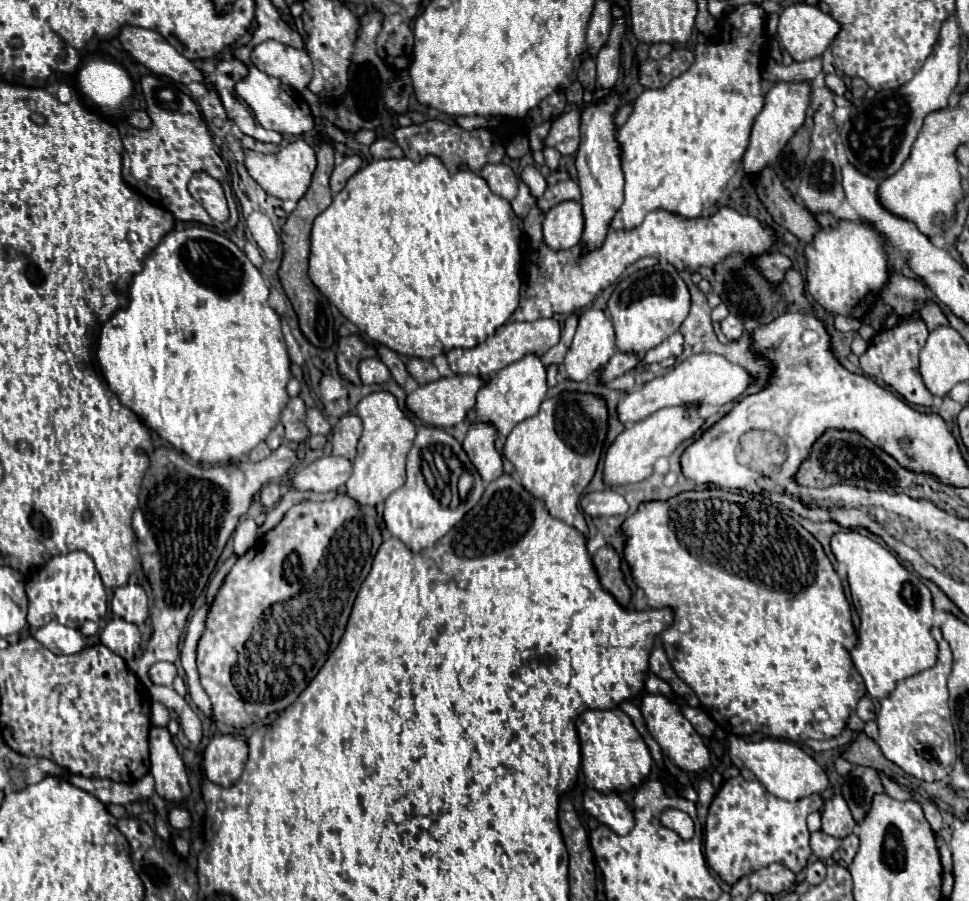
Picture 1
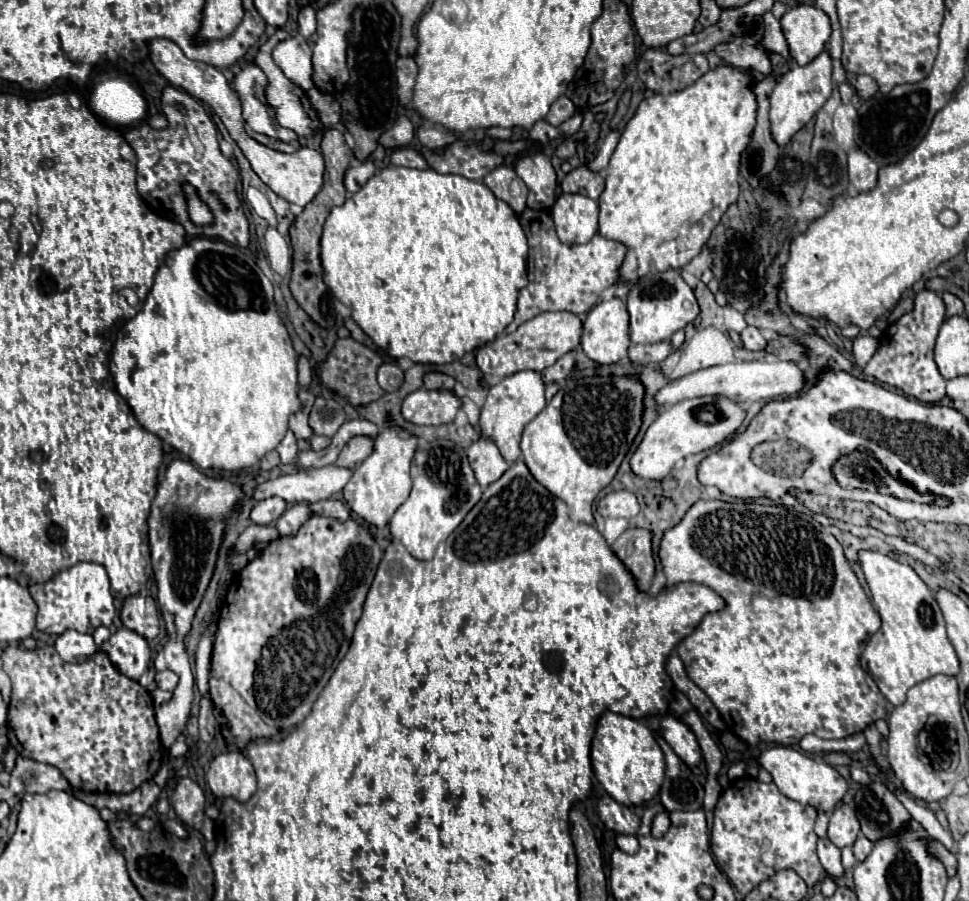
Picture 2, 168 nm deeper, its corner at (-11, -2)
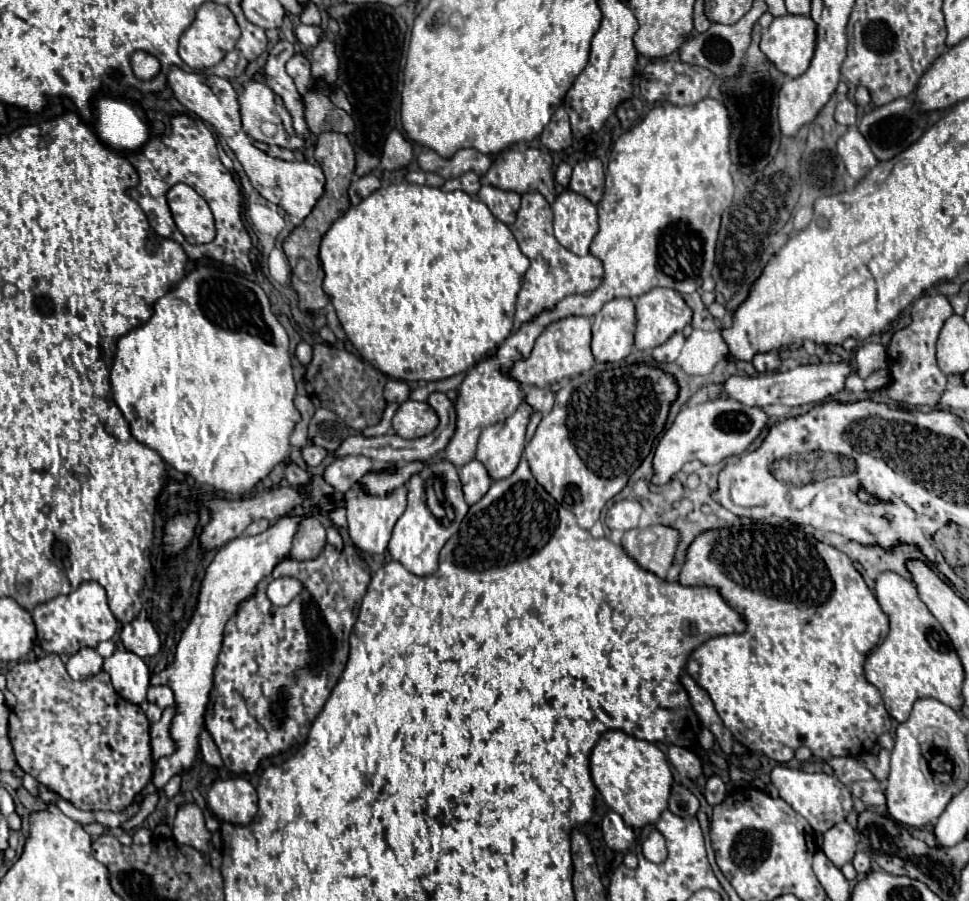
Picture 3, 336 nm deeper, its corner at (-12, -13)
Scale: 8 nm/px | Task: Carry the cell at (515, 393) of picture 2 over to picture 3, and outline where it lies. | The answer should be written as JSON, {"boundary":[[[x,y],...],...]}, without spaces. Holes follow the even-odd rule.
{"boundary":[[[521,401],[521,405],[511,417],[481,431],[477,459],[485,463],[489,475],[495,481],[509,477],[517,469],[519,459],[523,455],[525,431],[531,415],[533,407],[527,401]]]}

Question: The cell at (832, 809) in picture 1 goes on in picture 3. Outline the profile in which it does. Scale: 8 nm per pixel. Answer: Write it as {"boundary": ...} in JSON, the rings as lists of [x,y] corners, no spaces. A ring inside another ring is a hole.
{"boundary":[[[841,821],[841,823],[833,825],[823,835],[823,853],[837,867],[843,867],[847,861],[851,861],[853,855],[855,855],[855,849],[857,849],[855,829],[847,821]]]}

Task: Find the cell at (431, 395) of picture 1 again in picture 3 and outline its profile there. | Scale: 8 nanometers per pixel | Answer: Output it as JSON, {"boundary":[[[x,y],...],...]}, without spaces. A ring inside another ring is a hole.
{"boundary":[[[419,401],[401,403],[393,417],[393,427],[397,435],[405,439],[429,435],[437,425],[439,425],[439,417],[433,411],[433,407],[429,403],[419,403]]]}

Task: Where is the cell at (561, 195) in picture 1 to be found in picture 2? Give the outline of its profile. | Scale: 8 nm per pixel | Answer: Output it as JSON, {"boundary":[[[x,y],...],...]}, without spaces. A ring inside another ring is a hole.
{"boundary":[[[578,166],[566,174],[560,186],[564,192],[588,194],[592,200],[598,200],[604,190],[604,178],[598,172],[592,172],[588,166]]]}

